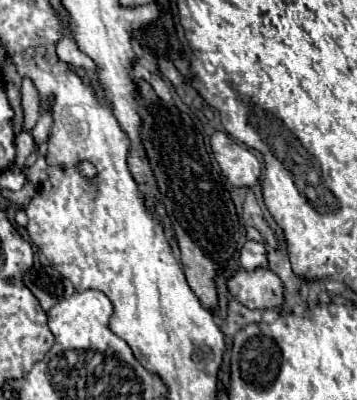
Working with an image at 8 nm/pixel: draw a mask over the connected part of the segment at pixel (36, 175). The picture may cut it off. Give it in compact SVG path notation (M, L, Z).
M43 155L37 159L37 163L31 169L27 169L27 175L29 175L29 181L33 184L40 184L47 179L47 167L45 167Z

